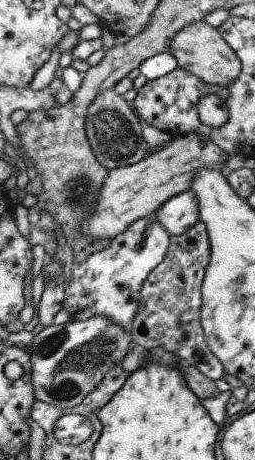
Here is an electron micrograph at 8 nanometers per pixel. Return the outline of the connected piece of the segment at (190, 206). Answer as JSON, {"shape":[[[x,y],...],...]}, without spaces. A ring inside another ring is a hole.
{"shape":[[[186,189],[184,192],[169,198],[154,213],[154,216],[168,236],[181,235],[198,222],[196,207],[197,202],[193,192]]]}

